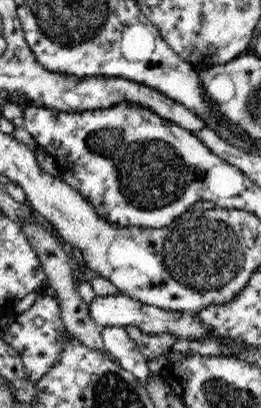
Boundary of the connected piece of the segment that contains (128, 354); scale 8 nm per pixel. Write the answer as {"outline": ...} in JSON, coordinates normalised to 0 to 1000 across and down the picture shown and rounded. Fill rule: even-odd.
{"outline":[[[406,799],[387,804],[402,858],[437,875],[471,907],[502,912],[548,939],[602,909],[575,907],[567,882],[540,868],[529,841],[498,828],[479,801]]]}

